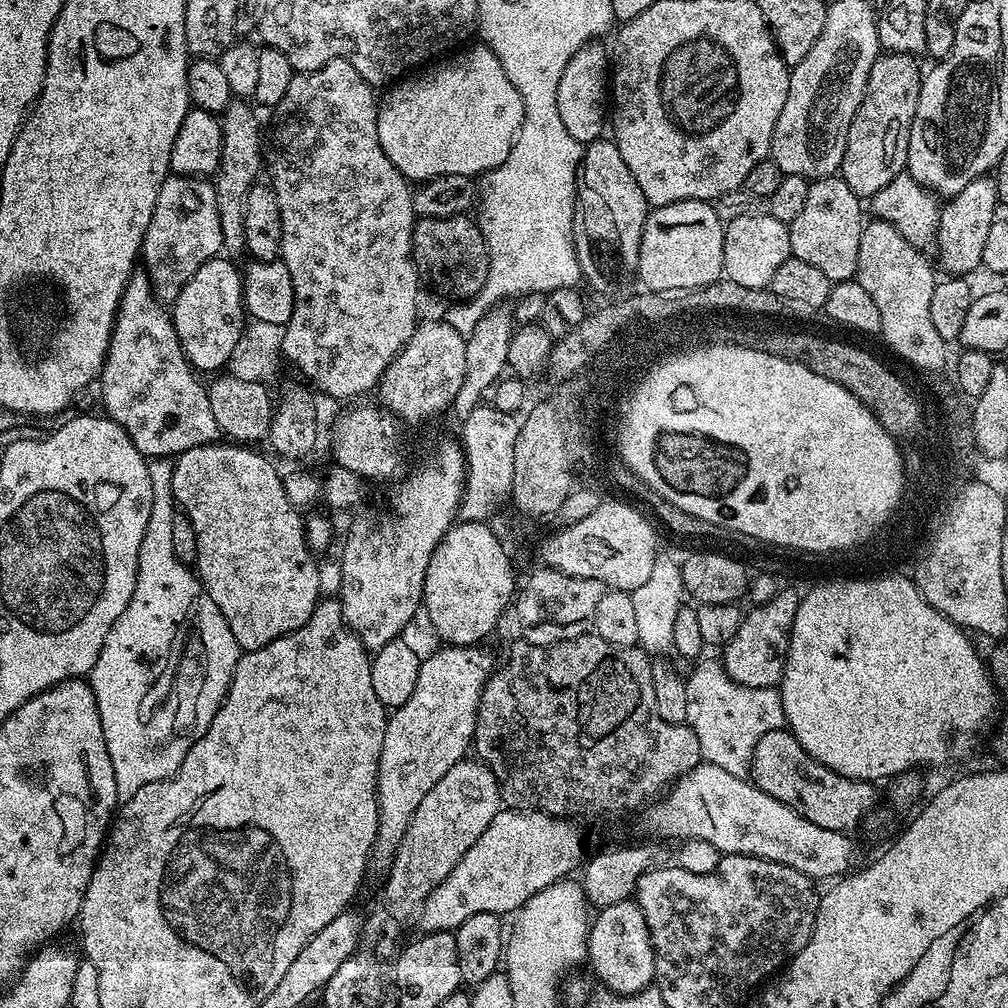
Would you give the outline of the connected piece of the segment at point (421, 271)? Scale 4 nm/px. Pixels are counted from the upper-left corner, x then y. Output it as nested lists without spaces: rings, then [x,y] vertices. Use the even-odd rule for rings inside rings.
[[[471,215],[417,219],[412,231],[412,261],[421,281],[456,302],[471,300],[482,290],[490,258],[479,223]]]

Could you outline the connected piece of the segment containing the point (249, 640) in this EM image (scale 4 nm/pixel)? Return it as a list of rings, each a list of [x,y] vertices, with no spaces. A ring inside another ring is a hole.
[[[217,442],[194,446],[175,457],[174,482],[172,483],[172,497],[176,499],[183,515],[188,516],[190,522],[194,522],[194,534],[198,534],[198,550],[194,561],[195,571],[204,584],[205,590],[210,594],[210,598],[214,598],[214,606],[218,606],[218,610],[222,610],[222,614],[230,626],[230,634],[234,634],[238,646],[244,652],[258,650],[262,646],[301,628],[311,618],[312,611],[322,596],[320,593],[320,568],[316,565],[317,557],[311,546],[308,545],[308,539],[304,533],[305,517],[302,515],[301,509],[296,508],[290,502],[288,492],[284,488],[284,476],[281,473],[276,473],[275,466],[262,453],[255,452],[256,450],[255,447],[241,446],[236,442]]]

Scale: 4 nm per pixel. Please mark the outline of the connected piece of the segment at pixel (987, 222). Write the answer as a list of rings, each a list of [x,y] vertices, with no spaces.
[[[991,175],[979,176],[958,194],[954,194],[941,207],[936,235],[934,237],[934,252],[940,255],[940,264],[945,273],[956,278],[964,278],[975,268],[981,267],[981,258],[987,234],[991,224],[998,219],[998,201],[996,199],[996,182]]]

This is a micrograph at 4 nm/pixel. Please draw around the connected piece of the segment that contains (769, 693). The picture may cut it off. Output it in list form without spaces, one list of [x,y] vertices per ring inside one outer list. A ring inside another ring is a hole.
[[[719,659],[703,660],[695,663],[696,668],[685,679],[685,723],[688,723],[694,730],[694,734],[697,735],[700,757],[705,763],[719,766],[722,770],[729,771],[735,776],[745,777],[751,771],[754,747],[763,734],[785,725],[779,691],[776,688],[748,687],[740,684],[725,671],[723,663]]]

